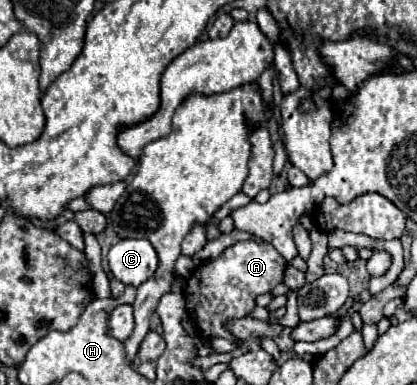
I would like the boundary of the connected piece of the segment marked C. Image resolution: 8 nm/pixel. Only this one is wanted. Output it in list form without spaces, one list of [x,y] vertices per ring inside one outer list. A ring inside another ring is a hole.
[[[120,239],[110,249],[108,263],[118,281],[138,287],[158,269],[158,255],[146,239]]]

